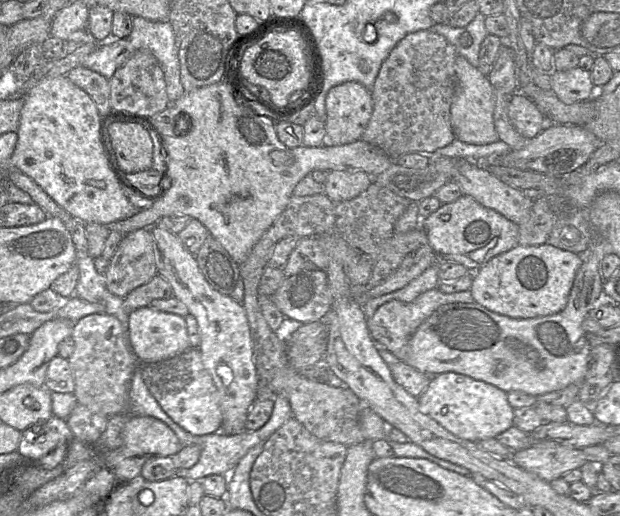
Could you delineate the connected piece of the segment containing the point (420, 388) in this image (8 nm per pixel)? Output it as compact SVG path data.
M378 345L380 357L388 366L394 381L411 396L418 398L428 387L434 374L423 373L399 360L384 347Z

